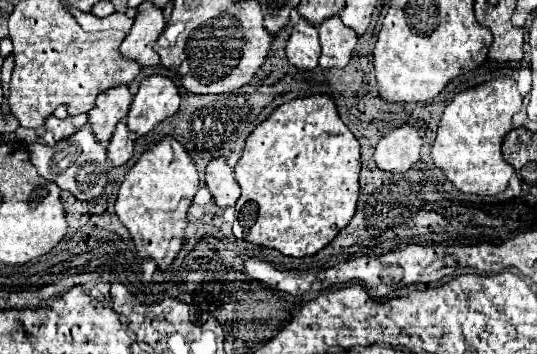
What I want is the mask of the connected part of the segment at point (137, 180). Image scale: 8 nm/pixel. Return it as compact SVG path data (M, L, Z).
M164 136L160 142L156 142L152 148L148 148L124 176L124 182L122 182L122 186L118 190L118 198L116 198L116 214L122 220L122 224L128 228L128 232L132 234L140 256L152 258L160 270L168 270L168 266L176 258L178 250L182 248L182 242L186 238L184 228L188 224L186 214L188 214L188 206L190 206L196 190L198 190L196 164L194 164L192 156L184 150L184 146L172 136Z

